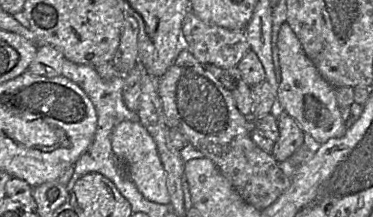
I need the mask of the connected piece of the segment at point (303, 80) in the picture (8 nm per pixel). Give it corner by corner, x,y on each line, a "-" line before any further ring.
286,22
280,27
276,46
280,66
276,109
283,110
292,117
305,135
309,135
319,144
325,143
330,138
343,136
347,126
341,118
340,107
336,101
336,88
320,75

